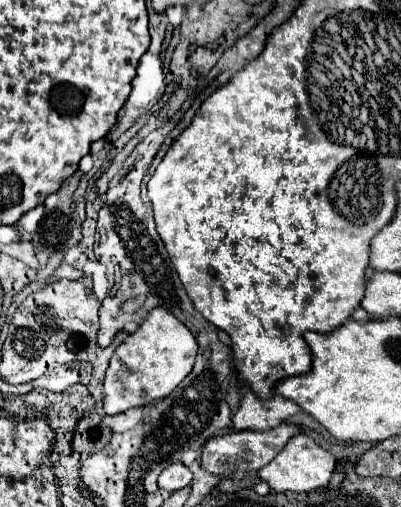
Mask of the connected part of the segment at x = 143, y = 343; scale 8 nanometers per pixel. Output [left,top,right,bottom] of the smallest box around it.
[105,307,197,415]

